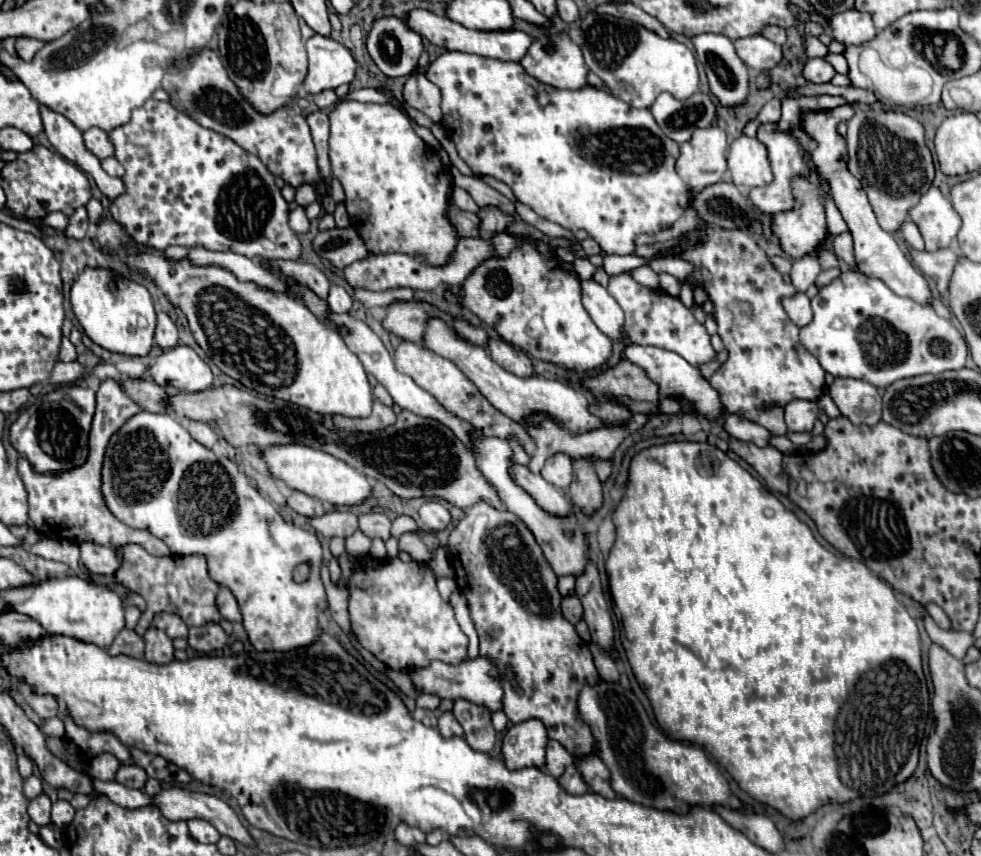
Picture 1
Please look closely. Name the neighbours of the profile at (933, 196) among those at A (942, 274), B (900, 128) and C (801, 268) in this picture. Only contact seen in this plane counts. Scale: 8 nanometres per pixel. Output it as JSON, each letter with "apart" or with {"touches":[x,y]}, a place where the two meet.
{"A":{"touches":[938,249]},"B":{"touches":[918,201]},"C":"apart"}

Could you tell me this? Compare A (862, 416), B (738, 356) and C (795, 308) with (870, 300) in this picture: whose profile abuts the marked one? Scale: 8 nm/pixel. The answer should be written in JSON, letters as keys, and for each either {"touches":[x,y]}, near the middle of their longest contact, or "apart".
{"A":{"touches":[862,379]},"B":{"touches":[810,352]},"C":{"touches":[812,315]}}

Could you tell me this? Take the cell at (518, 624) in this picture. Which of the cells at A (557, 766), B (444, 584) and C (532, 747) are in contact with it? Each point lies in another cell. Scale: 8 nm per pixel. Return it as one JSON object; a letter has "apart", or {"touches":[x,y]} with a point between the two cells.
{"A":{"touches":[563,746]},"B":{"touches":[455,581]},"C":{"touches":[537,720]}}

